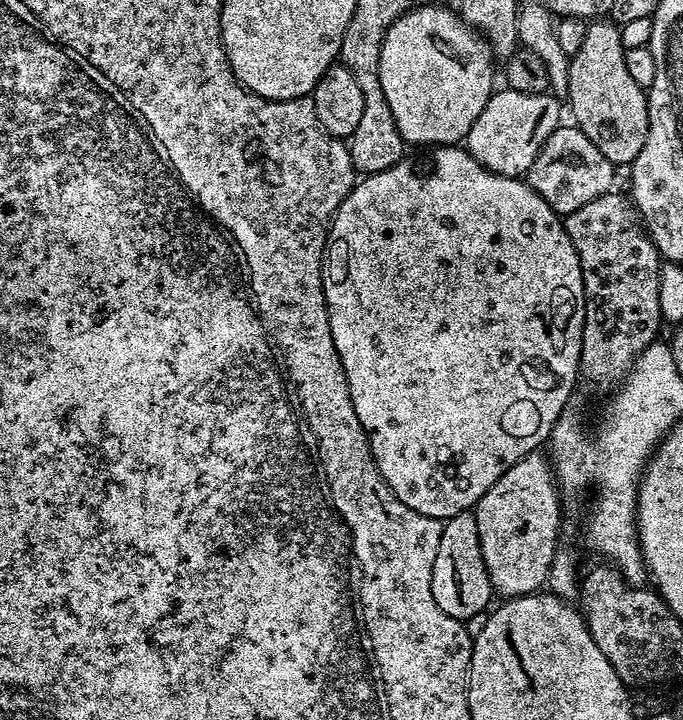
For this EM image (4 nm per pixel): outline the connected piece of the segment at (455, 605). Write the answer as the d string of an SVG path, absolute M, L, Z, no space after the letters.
M471 511L459 512L443 521L443 526L442 538L438 542L438 554L434 554L434 602L438 602L438 610L442 614L450 614L450 618L468 622L471 621L471 616L478 615L480 611L483 613L493 603L491 600L494 600L486 562L482 562L482 546L478 542L476 518Z

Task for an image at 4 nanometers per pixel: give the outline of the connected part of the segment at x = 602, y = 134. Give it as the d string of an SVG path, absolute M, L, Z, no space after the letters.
M600 18L595 22L589 23L585 30L585 41L582 42L581 48L577 53L574 53L568 61L568 94L566 104L572 107L572 116L575 127L582 130L582 134L586 134L586 138L590 138L590 142L594 142L594 146L598 146L598 150L602 150L602 154L606 154L606 158L614 166L631 165L632 161L638 158L638 154L642 150L642 146L646 146L648 141L648 97L645 89L638 86L638 82L634 82L634 78L630 78L630 70L626 70L626 58L624 57L625 41L620 41L621 29L615 23L609 22L607 19Z

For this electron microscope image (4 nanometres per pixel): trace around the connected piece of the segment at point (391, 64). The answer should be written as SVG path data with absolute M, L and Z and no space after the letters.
M426 2L421 8L412 8L392 23L380 51L380 81L382 94L390 102L390 114L398 126L398 134L405 145L456 146L467 141L470 126L478 122L478 114L494 91L492 85L494 52L479 32L463 23L455 11L439 8Z

